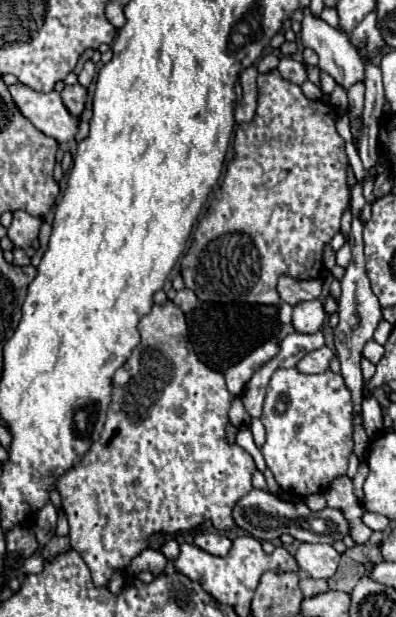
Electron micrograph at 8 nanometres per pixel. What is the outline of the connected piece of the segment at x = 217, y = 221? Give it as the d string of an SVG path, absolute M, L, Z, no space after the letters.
M278 69L260 75L258 77L258 89L260 89L260 95L258 95L258 109L256 109L254 121L252 123L240 123L238 129L236 129L234 159L228 163L226 175L224 175L224 181L222 181L222 191L224 193L218 193L218 203L216 203L214 211L210 211L208 215L204 215L198 221L192 245L190 245L190 249L186 251L186 255L184 255L182 263L180 263L186 287L192 289L200 301L246 301L246 303L278 305L280 297L276 293L276 281L278 281L280 275L290 275L294 279L318 279L320 271L324 269L324 265L322 265L322 249L324 249L326 243L332 241L334 233L340 229L340 217L342 217L344 209L350 203L350 189L346 185L348 157L344 153L344 141L336 133L336 127L334 127L334 119L336 119L334 107L324 103L324 101L306 99L304 93L300 91L300 85L284 79L278 73Z

